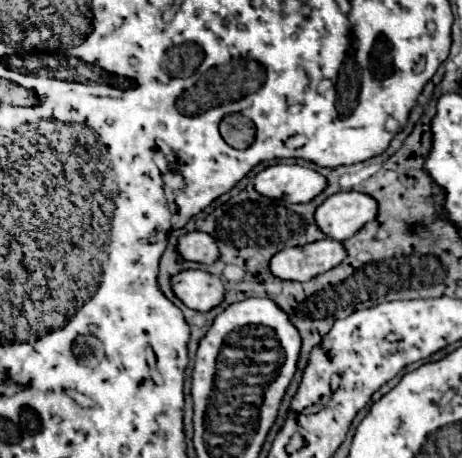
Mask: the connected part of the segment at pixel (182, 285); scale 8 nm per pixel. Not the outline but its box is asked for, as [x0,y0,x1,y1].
[172,270,224,312]

